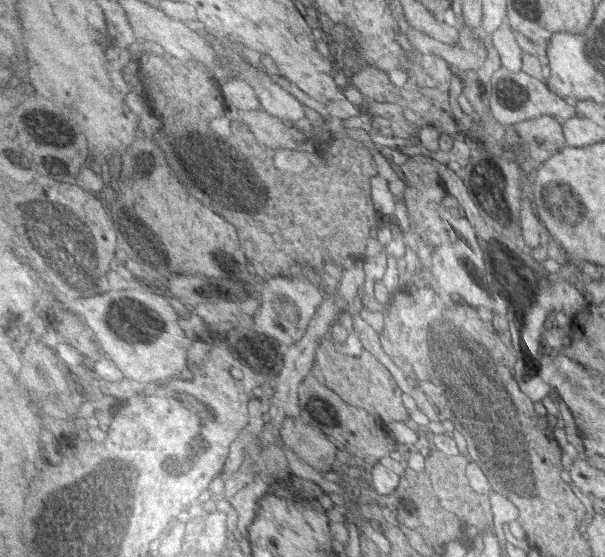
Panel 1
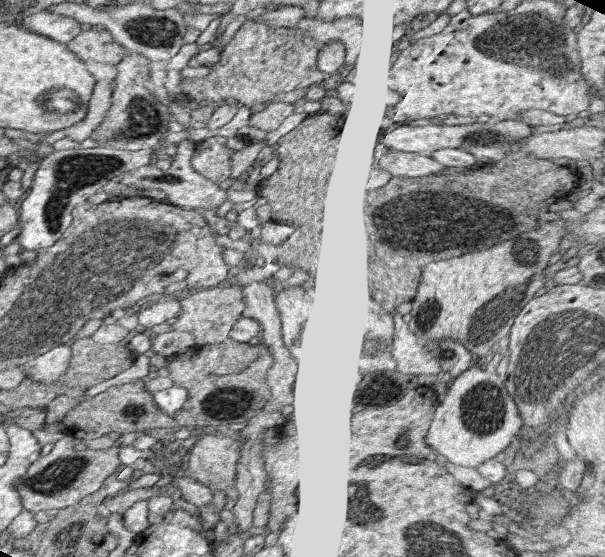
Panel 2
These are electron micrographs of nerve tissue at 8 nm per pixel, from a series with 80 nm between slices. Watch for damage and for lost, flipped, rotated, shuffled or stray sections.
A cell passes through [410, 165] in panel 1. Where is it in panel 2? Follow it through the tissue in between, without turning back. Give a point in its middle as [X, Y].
[210, 163]

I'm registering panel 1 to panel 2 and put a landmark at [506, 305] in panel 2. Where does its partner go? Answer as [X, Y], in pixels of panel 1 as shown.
[128, 227]

